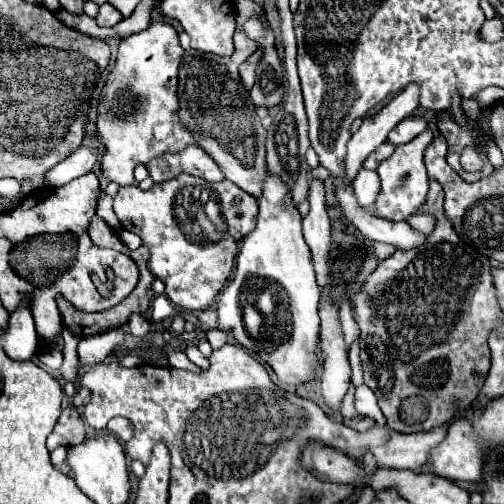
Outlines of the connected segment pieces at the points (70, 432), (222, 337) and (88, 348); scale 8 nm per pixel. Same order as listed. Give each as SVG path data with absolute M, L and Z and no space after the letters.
M65 407L61 417L57 419L53 433L47 437L47 449L53 451L57 445L71 447L81 443L83 439L85 439L85 425L81 415L73 407Z
M213 329L213 331L207 333L207 341L211 343L213 351L217 351L217 349L221 349L227 343L227 333L223 333L219 329Z
M111 329L101 335L80 338L77 347L80 373L83 372L83 367L105 361L105 357L111 355L111 351L115 351L121 345L121 341L123 341L121 329Z

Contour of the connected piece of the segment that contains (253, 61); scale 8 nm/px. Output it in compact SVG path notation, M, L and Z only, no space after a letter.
M255 51L255 53L253 53L249 59L245 59L245 63L241 63L241 67L239 67L239 75L241 75L241 81L245 83L247 91L251 91L251 87L253 87L253 83L255 83L255 67L257 67L259 59L261 59L261 51Z

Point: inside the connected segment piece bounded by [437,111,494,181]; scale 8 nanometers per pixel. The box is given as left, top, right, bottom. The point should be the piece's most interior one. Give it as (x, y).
(458, 139)

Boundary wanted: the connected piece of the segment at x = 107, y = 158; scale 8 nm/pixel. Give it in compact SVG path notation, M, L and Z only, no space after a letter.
M155 21L149 29L129 35L121 41L117 61L113 71L109 73L107 85L103 89L101 101L99 101L99 119L97 119L97 133L105 143L105 155L101 157L101 169L103 175L109 181L115 181L119 185L131 185L133 169L137 163L147 165L157 155L163 155L167 151L181 151L187 145L193 145L193 137L187 131L187 127L179 121L179 103L177 103L177 71L181 63L183 47L179 45L179 33L173 25L165 21Z

